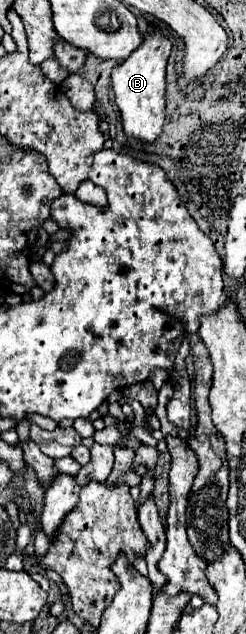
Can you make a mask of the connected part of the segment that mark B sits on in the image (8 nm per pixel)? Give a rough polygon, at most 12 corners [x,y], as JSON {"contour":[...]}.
{"contour":[[158,32],[112,70],[128,136],[154,142],[170,40]]}

